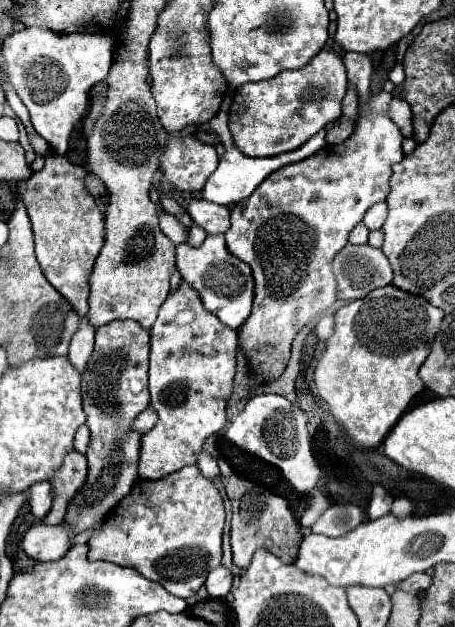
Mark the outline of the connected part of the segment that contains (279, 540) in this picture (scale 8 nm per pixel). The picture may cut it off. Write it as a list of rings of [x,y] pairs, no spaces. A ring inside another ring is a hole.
[[[238,475],[222,477],[222,483],[226,487],[226,495],[232,501],[232,553],[234,553],[234,565],[236,567],[248,567],[254,551],[258,547],[266,547],[284,563],[290,563],[298,555],[298,545],[302,541],[300,525],[294,519],[288,501],[280,495],[274,495],[270,491],[258,493],[256,485],[252,481],[246,481]]]

